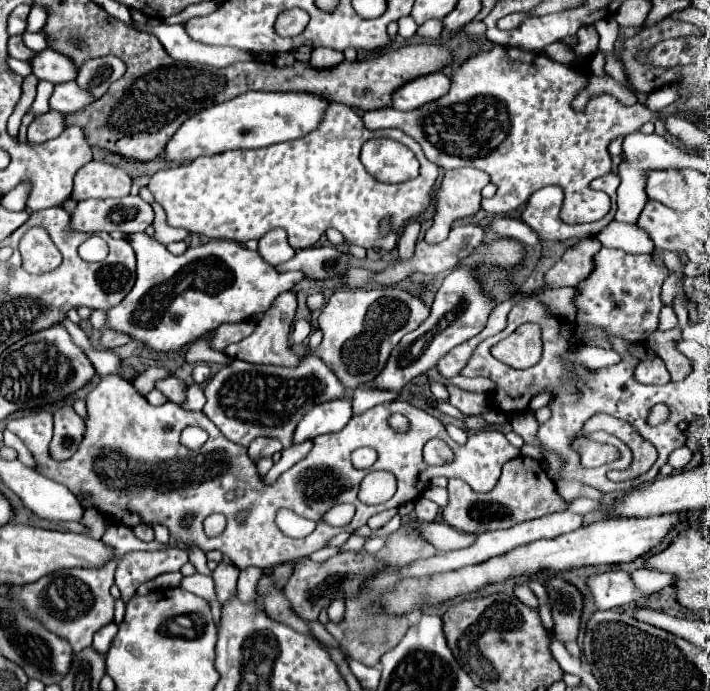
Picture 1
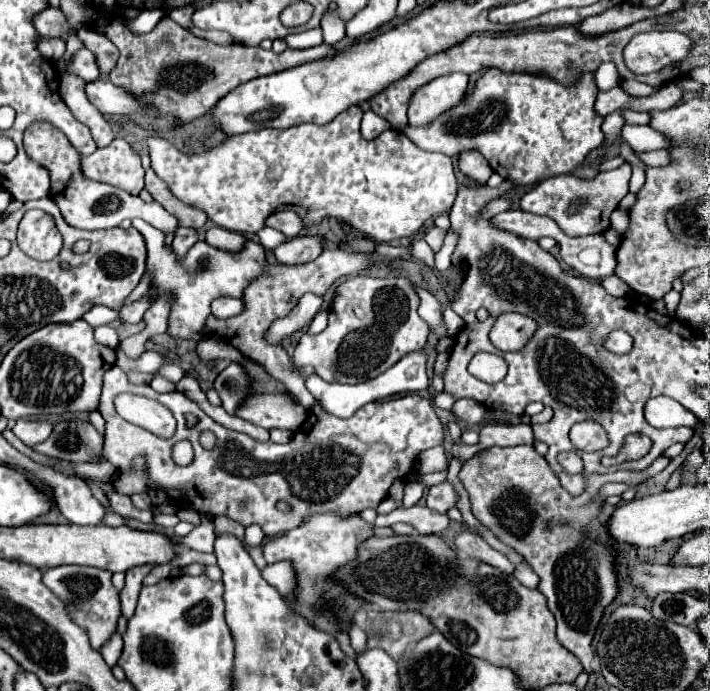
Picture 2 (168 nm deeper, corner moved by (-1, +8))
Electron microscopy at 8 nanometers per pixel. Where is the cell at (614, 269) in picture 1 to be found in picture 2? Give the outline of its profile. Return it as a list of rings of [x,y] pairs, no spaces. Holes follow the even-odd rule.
[[[613,211],[611,213],[611,229],[615,229],[619,237],[623,237],[627,227],[629,227],[629,217],[625,213],[621,213],[621,211]]]

